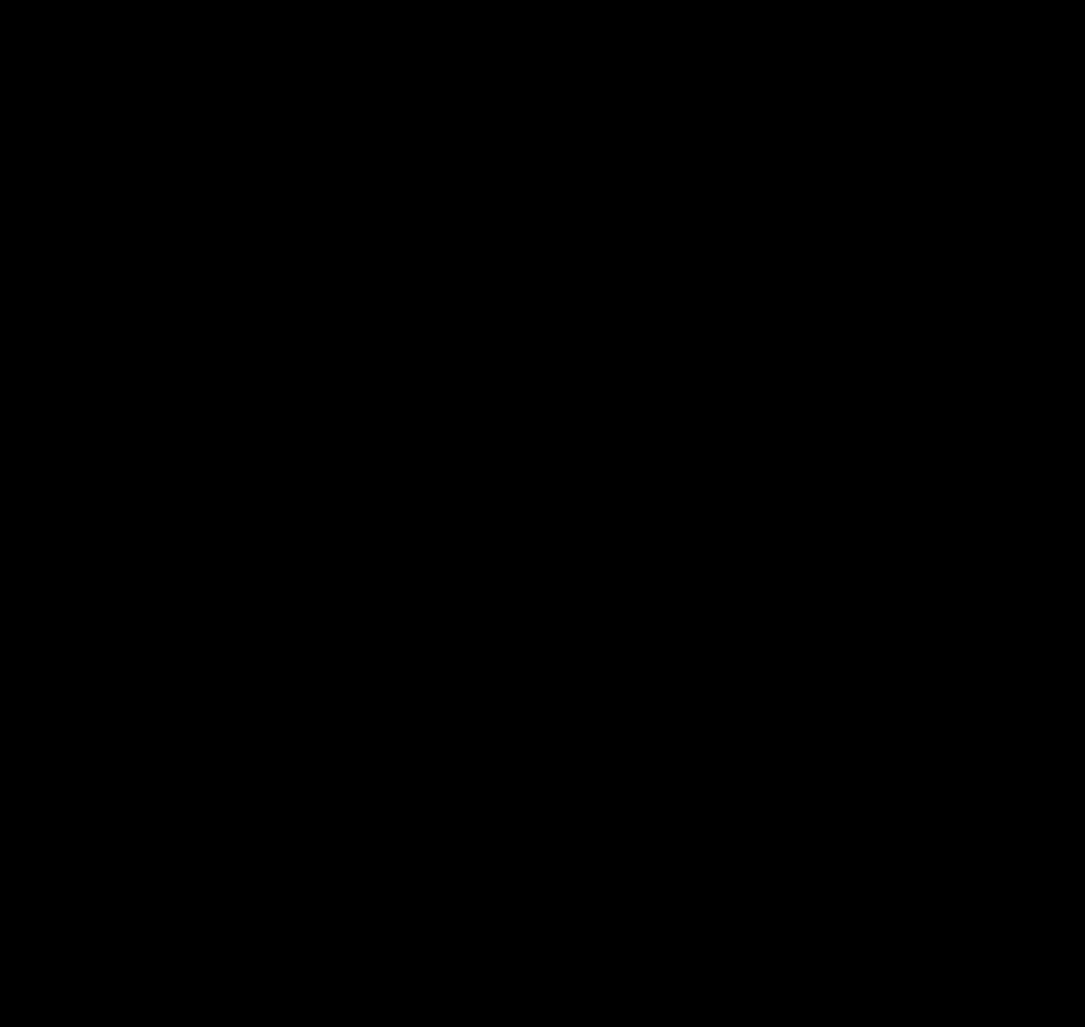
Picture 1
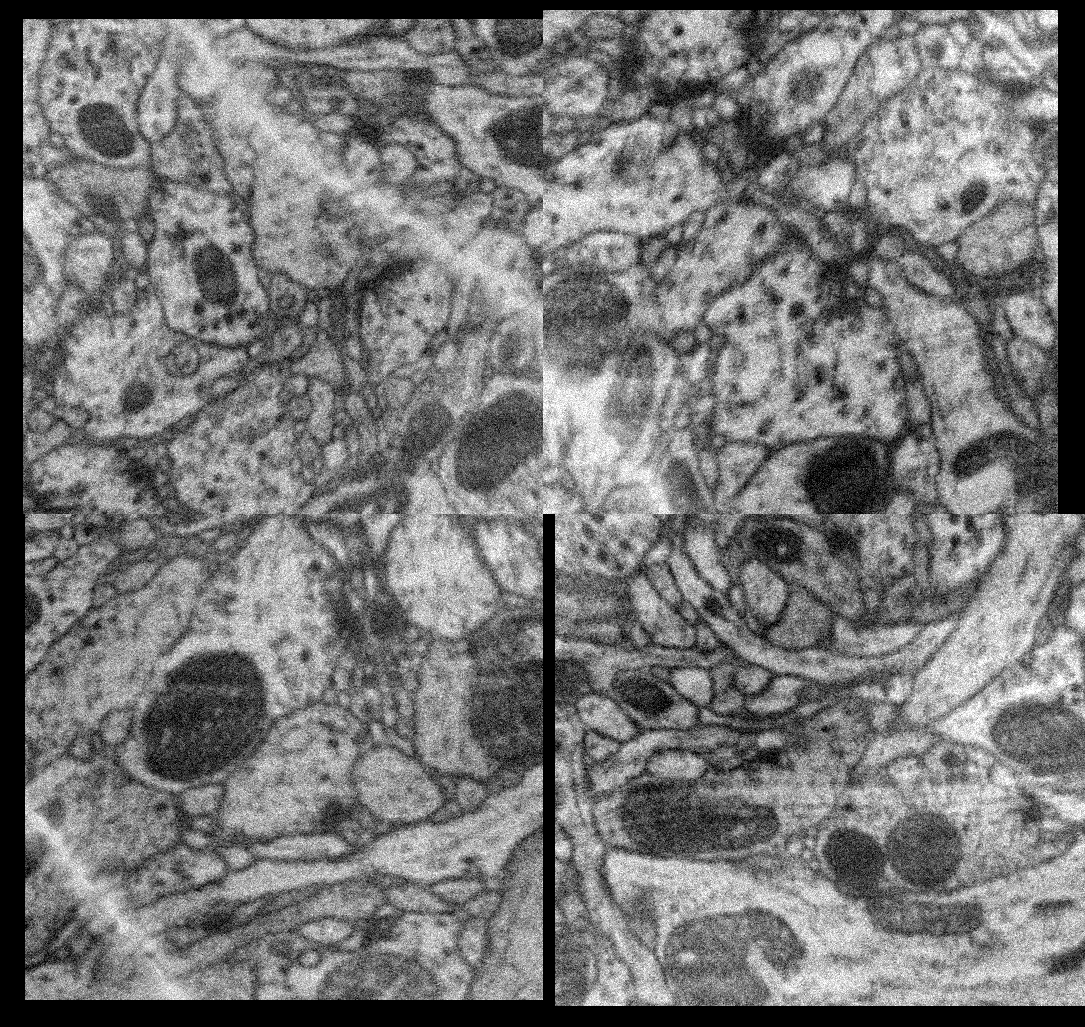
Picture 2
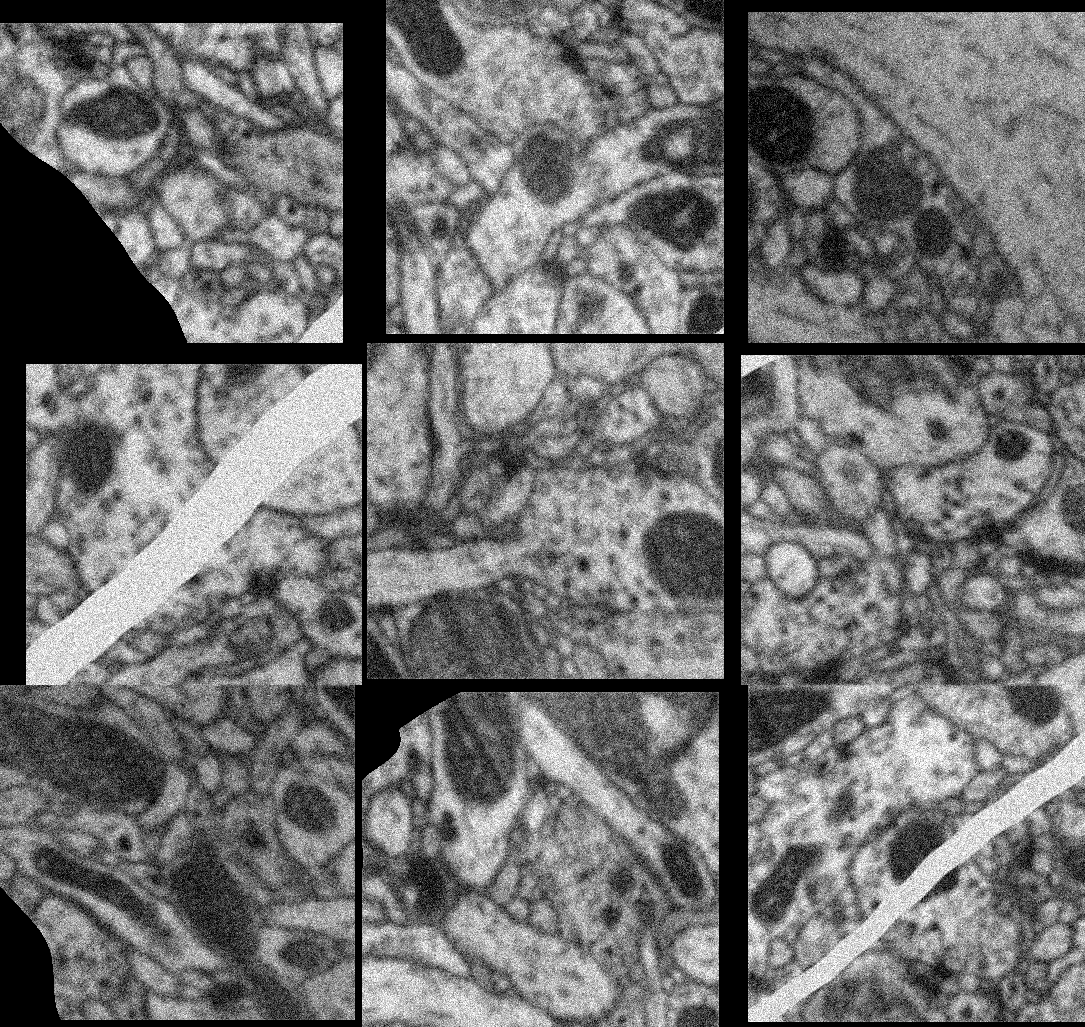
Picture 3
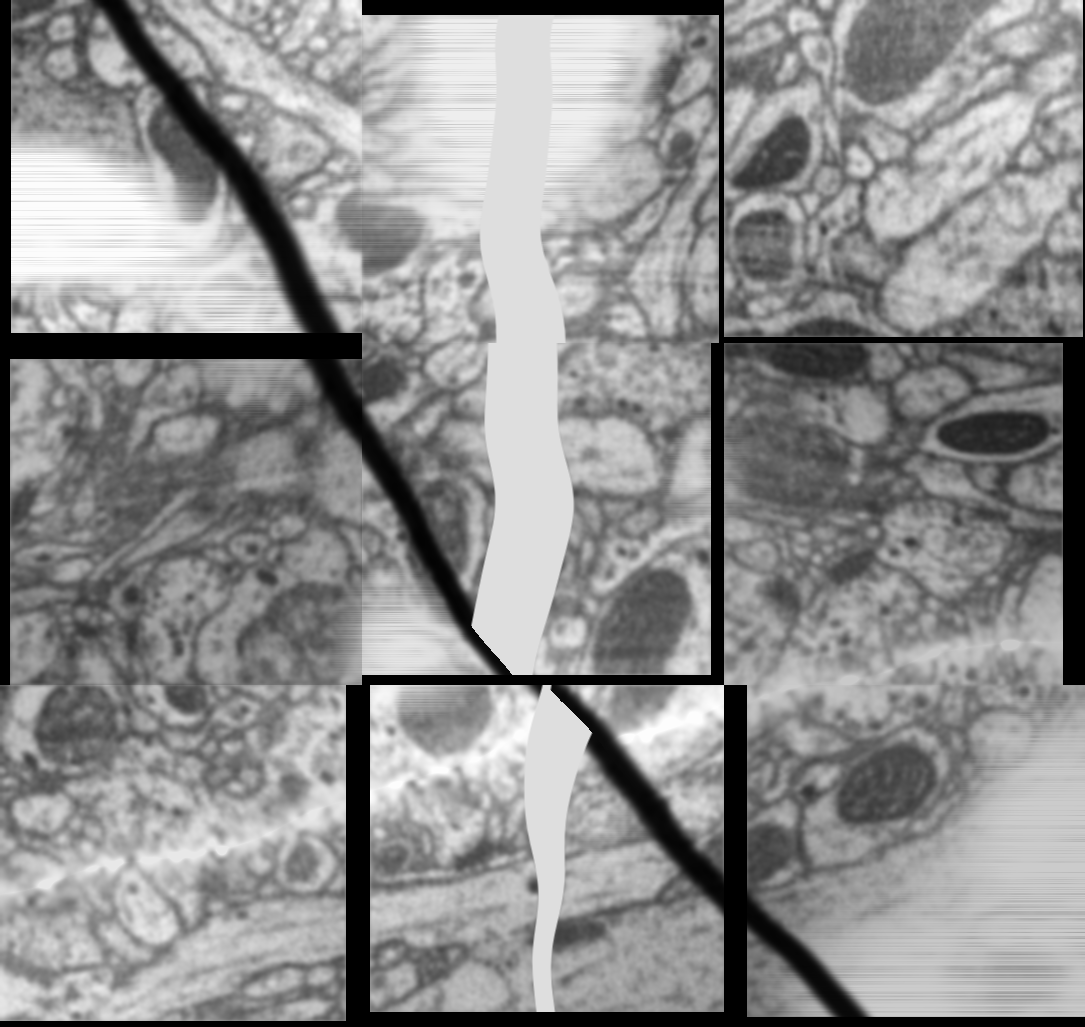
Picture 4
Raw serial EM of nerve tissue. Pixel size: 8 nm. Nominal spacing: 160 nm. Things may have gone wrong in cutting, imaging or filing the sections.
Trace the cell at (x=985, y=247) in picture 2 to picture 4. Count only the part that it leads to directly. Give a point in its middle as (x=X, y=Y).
(x=626, y=178)

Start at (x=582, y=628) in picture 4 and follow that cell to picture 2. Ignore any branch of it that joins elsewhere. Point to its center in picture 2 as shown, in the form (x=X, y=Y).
(x=540, y=227)

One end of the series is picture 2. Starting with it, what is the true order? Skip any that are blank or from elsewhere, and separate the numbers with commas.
2, 3, 4

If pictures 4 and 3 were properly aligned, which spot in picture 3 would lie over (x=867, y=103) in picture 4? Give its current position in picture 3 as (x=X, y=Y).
(x=160, y=772)

